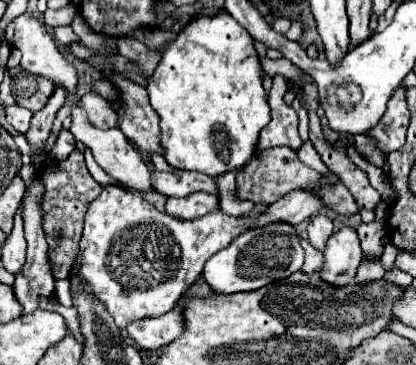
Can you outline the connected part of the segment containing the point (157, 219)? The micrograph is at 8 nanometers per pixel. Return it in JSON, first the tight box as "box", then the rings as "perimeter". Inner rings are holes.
{"box":[71,185,324,331],"perimeter":[[[108,185],[90,203],[84,215],[80,257],[71,278],[73,294],[80,293],[83,285],[90,285],[92,299],[98,299],[106,307],[122,331],[130,321],[170,311],[182,293],[198,279],[204,263],[224,249],[232,237],[270,221],[298,225],[318,215],[320,209],[324,209],[324,201],[316,193],[310,189],[294,189],[288,193],[288,200],[269,205],[256,218],[230,217],[218,210],[200,219],[184,221],[160,213],[152,203],[124,187]]]}

